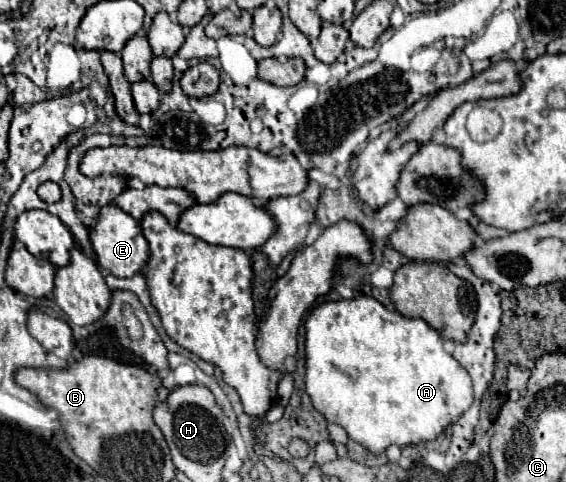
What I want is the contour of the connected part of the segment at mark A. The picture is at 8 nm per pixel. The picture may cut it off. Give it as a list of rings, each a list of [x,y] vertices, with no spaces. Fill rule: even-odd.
[[[373,296],[323,302],[309,314],[305,330],[305,392],[327,422],[343,426],[351,440],[357,440],[371,452],[383,452],[391,444],[405,446],[435,440],[445,426],[453,424],[473,402],[471,378],[463,366],[443,350],[441,336],[425,320],[411,320],[399,312],[389,312]]]

